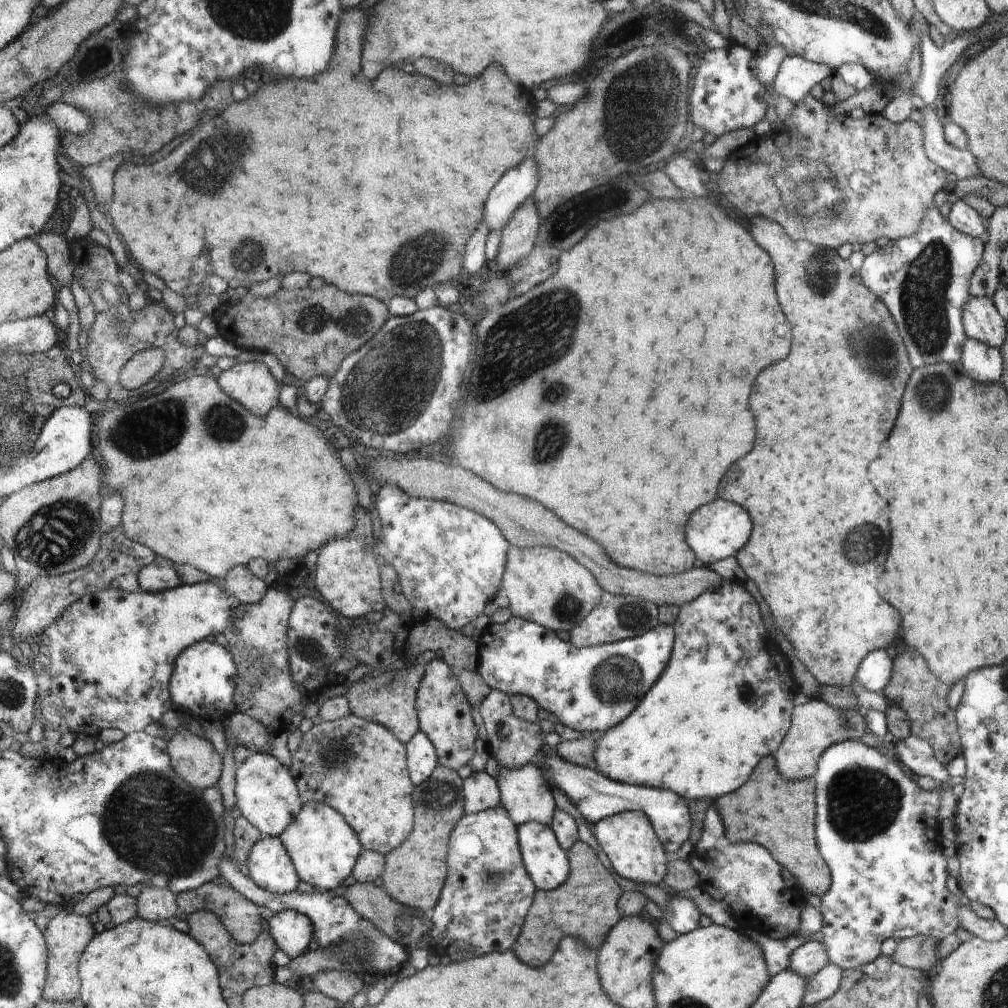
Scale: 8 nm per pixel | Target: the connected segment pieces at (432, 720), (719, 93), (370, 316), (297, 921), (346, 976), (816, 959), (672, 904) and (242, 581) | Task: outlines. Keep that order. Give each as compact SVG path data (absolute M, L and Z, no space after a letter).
M441 658L425 664L425 676L422 677L417 692L417 714L420 720L420 732L427 734L437 748L440 764L458 770L468 764L474 756L474 742L478 738L476 726L472 722L472 712L468 706L461 682L447 662Z
M731 42L730 45L706 52L690 94L690 114L693 126L702 128L706 134L720 136L740 128L753 129L765 119L768 103L761 99L765 92L774 95L756 76L756 55L749 47Z
M328 283L317 290L310 287L304 290L284 290L280 287L274 296L268 298L247 293L236 305L226 303L224 314L225 320L231 321L235 330L235 334L228 338L231 338L237 346L246 351L260 350L275 353L284 370L300 378L302 382L312 381L314 377L321 376L326 380L332 380L339 372L345 358L372 340L391 316L381 299L370 295L348 294Z
M283 910L267 920L267 928L274 937L278 948L290 960L300 957L300 952L312 940L312 920L295 910Z
M326 970L314 975L314 986L319 992L340 1002L351 1002L360 992L367 978L348 970Z
M819 938L805 942L800 948L792 952L790 970L802 974L804 978L816 976L818 972L829 964L829 954L825 944Z
M687 894L672 896L663 913L670 928L674 932L678 932L679 935L692 933L693 930L696 930L700 916L703 915L700 914L698 906L690 900Z
M247 565L232 569L222 584L241 604L260 602L267 593L266 584Z

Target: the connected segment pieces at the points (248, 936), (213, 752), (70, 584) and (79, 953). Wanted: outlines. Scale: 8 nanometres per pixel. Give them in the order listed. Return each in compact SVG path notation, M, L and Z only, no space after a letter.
M212 881L199 889L185 891L178 895L179 906L188 915L197 913L198 911L212 911L215 912L228 927L228 930L234 935L234 938L238 942L246 945L252 944L258 938L260 930L262 930L262 924L260 924L260 912L258 912L258 906L256 903L252 904L250 899L246 898L244 894L236 891L229 884L220 885Z
M184 728L172 734L169 741L174 768L184 780L202 790L218 787L224 760L210 740Z
M125 524L112 532L105 533L102 539L101 552L94 562L85 569L58 576L49 574L40 577L23 594L23 603L18 611L16 625L10 631L16 642L26 642L28 637L46 632L51 626L57 625L62 616L75 602L81 601L86 595L103 590L120 589L128 592L142 592L141 572L146 566L153 565L160 556L149 546L131 539L126 532Z
M70 913L59 914L53 918L45 932L49 943L49 981L46 985L45 999L53 1001L77 1001L82 998L83 980L81 974L81 960L86 949L96 938L94 923L88 916Z

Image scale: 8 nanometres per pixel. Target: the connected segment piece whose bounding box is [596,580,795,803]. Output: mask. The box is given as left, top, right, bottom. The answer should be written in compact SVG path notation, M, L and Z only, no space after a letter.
M724 580L716 590L708 590L702 593L696 601L688 602L680 607L678 618L673 624L676 630L676 644L673 648L673 656L669 660L670 670L666 670L666 674L661 674L662 682L658 682L658 686L650 689L650 698L646 698L646 702L642 702L642 706L638 706L638 710L634 710L634 714L630 714L630 718L622 722L622 726L614 726L605 733L597 734L596 770L601 771L606 778L627 785L668 789L681 795L682 798L713 803L715 799L733 793L734 790L744 785L752 776L753 770L760 764L761 758L773 756L780 748L782 739L790 730L792 710L795 709L794 684L790 678L790 657L776 645L772 634L768 634L764 620L760 616L760 608L754 602L754 598L748 592L744 592L744 585L738 580Z

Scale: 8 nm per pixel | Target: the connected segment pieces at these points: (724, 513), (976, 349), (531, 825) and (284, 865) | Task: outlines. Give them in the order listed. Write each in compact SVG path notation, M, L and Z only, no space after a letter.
M718 498L718 502L702 506L694 518L690 518L690 524L686 529L686 542L694 546L694 554L705 566L732 557L744 548L752 532L752 520L744 508L740 508L734 502L726 502Z
M974 338L965 341L961 352L961 362L958 365L965 374L970 374L976 382L996 384L1002 378L1004 360L1002 350L982 344Z
M530 821L524 825L517 825L517 837L526 872L537 890L550 891L564 885L572 872L572 867L568 852L558 842L557 833L553 827Z
M263 836L252 846L243 867L260 888L274 894L293 893L301 881L281 837Z

